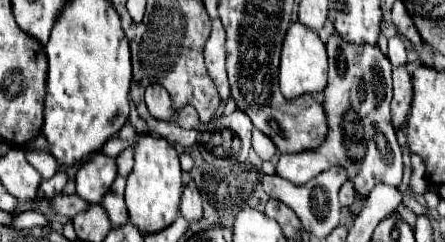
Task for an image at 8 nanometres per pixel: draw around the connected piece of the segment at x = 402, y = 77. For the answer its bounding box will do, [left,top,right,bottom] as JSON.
[392,65,412,127]

